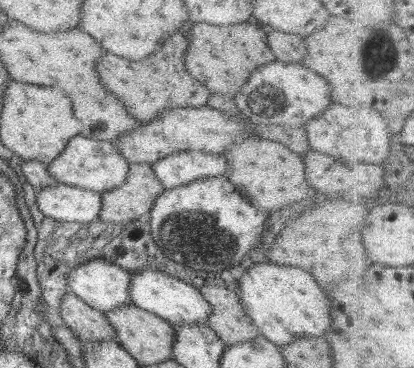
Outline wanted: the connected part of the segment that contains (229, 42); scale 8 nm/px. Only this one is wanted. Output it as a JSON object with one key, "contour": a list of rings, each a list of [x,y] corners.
{"contour":[[[254,21],[224,26],[196,23],[190,39],[194,51],[186,57],[188,71],[212,93],[222,93],[226,97],[234,97],[257,67],[274,61],[275,57],[267,45],[267,29]]]}

